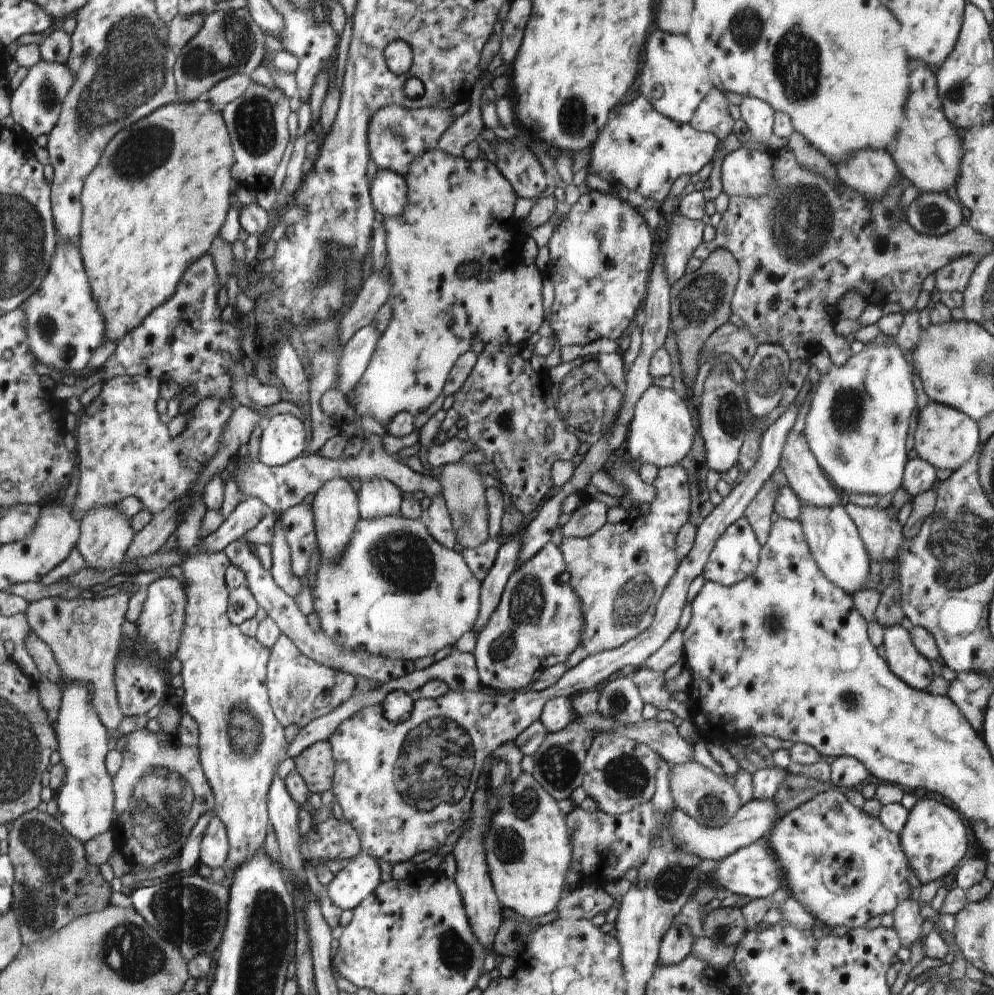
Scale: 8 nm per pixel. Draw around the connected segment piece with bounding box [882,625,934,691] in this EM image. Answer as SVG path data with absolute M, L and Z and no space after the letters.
M901 625L884 627L882 646L886 650L886 662L890 670L919 691L928 691L934 673L927 658L924 658L912 644L910 632Z

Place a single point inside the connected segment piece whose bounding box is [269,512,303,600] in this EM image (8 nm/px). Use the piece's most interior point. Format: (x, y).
(281, 569)

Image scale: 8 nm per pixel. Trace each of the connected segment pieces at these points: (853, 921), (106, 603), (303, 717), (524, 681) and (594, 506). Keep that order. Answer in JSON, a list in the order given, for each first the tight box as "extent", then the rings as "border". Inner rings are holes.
[{"extent":[769,787,911,928],"border":[[[838,787],[782,816],[772,828],[769,842],[784,870],[784,887],[821,926],[860,928],[873,917],[890,914],[911,894],[900,836],[886,830],[878,818],[852,806]]]},{"extent":[25,584,137,731],"border":[[[124,584],[95,600],[82,597],[72,600],[59,597],[42,598],[29,602],[25,612],[31,632],[52,648],[63,678],[94,685],[96,708],[107,730],[118,731],[124,719],[114,684],[115,662],[118,651],[124,644],[124,636],[129,630],[126,611],[135,588],[137,587],[133,584]]]},{"extent":[267,634,357,730],"border":[[[285,634],[280,635],[270,650],[272,654],[271,662],[267,665],[267,686],[276,719],[283,726],[296,725],[300,730],[306,729],[316,718],[332,713],[357,692],[355,676],[308,658]]]},{"extent":[476,541,585,691],"border":[[[552,541],[515,570],[498,608],[477,633],[476,668],[481,684],[494,690],[524,691],[536,670],[560,665],[581,645],[585,619],[583,604],[574,587],[560,582],[563,552]]]},{"extent":[561,500,608,538],"border":[[[585,500],[574,510],[570,520],[561,526],[562,534],[566,538],[588,538],[594,532],[600,530],[606,522],[608,508],[603,502],[597,500]]]}]

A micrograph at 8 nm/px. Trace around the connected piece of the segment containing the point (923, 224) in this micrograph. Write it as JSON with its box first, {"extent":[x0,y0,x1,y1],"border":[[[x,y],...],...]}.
{"extent":[905,191,963,237],"border":[[[942,191],[920,193],[905,210],[912,229],[926,237],[940,237],[954,230],[963,219],[962,206],[954,196]]]}

